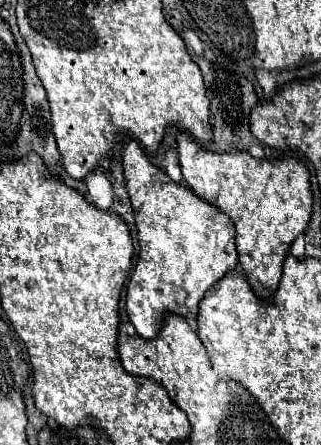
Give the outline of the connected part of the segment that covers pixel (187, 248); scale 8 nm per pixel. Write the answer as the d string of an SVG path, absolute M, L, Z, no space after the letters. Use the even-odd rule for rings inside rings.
M132 139L124 143L122 169L126 191L132 201L138 231L138 263L128 281L126 311L144 339L154 339L162 315L172 311L196 327L198 303L204 293L238 263L234 245L234 223L226 213L198 197L186 183L172 181L166 171L150 163L148 155Z

